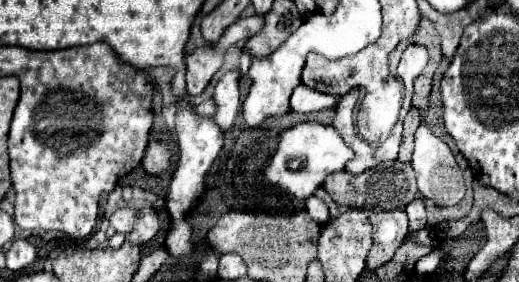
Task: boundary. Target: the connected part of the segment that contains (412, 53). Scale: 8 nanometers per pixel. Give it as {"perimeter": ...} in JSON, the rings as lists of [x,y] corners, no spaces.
{"perimeter":[[[410,44],[404,50],[404,54],[400,58],[400,64],[398,64],[398,76],[402,78],[402,82],[408,90],[412,90],[412,80],[422,74],[428,60],[430,60],[428,48],[424,48],[420,44]]]}

